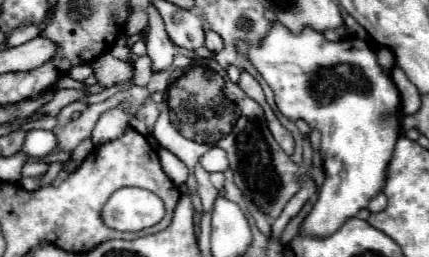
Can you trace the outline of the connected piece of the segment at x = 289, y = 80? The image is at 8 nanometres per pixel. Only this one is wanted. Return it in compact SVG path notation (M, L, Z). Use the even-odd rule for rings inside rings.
M273 22L259 44L237 40L235 48L271 86L275 104L285 118L291 122L305 120L313 130L321 132L325 182L301 232L319 238L333 234L347 218L367 208L369 200L385 186L385 170L401 134L401 98L397 86L381 70L375 52L361 38L329 42L321 32L313 32L313 28L303 28L299 34L293 34L283 24ZM359 76L373 78L361 80ZM363 82L369 82L369 88L361 90L359 84ZM385 114L387 118L383 118Z

